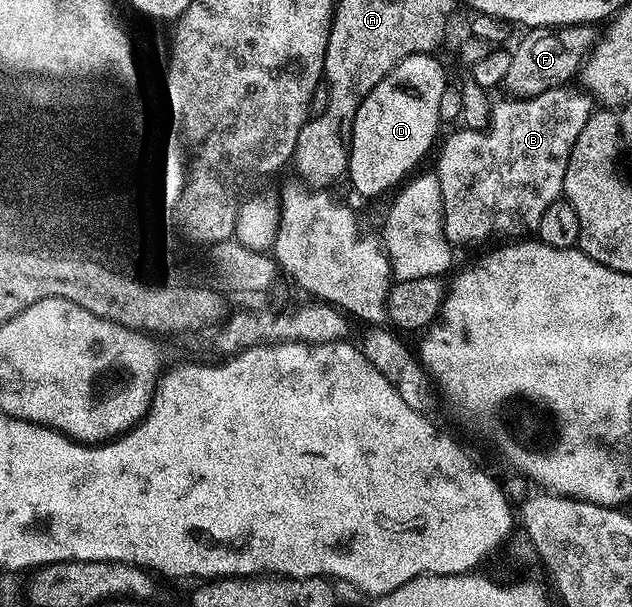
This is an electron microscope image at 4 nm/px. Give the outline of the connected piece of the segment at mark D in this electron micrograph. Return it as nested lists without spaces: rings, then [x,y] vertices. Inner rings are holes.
[[[423,54],[399,60],[398,65],[369,92],[364,102],[360,102],[360,110],[356,110],[356,122],[352,126],[348,169],[348,180],[354,183],[360,195],[382,196],[389,188],[397,189],[418,168],[417,164],[429,154],[430,147],[431,152],[435,147],[440,129],[440,94],[444,94],[448,87],[446,72],[436,57],[434,54]]]

